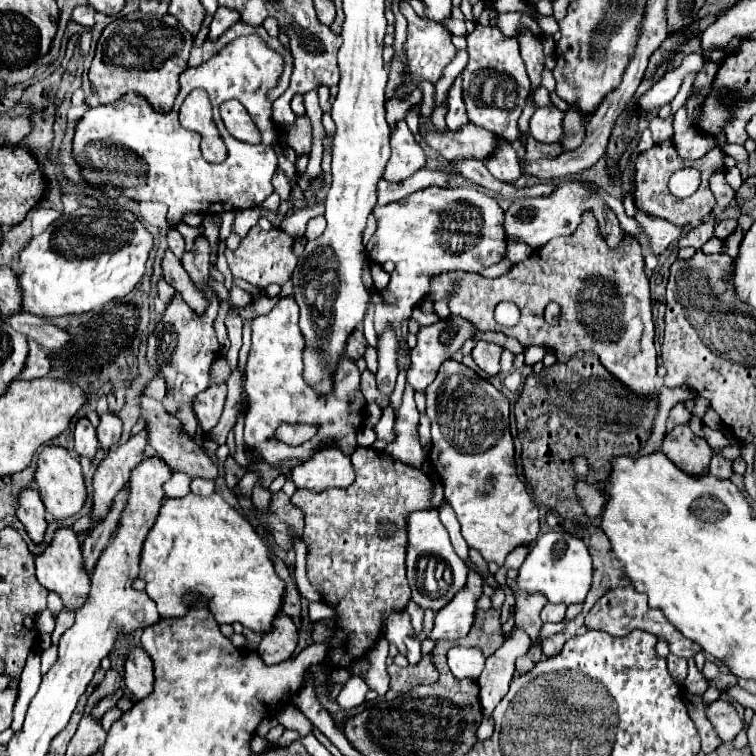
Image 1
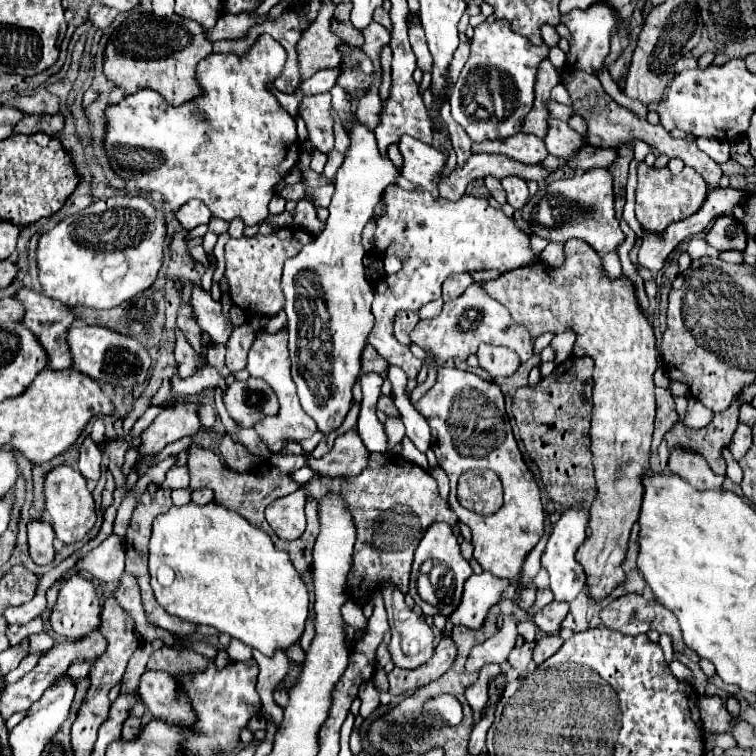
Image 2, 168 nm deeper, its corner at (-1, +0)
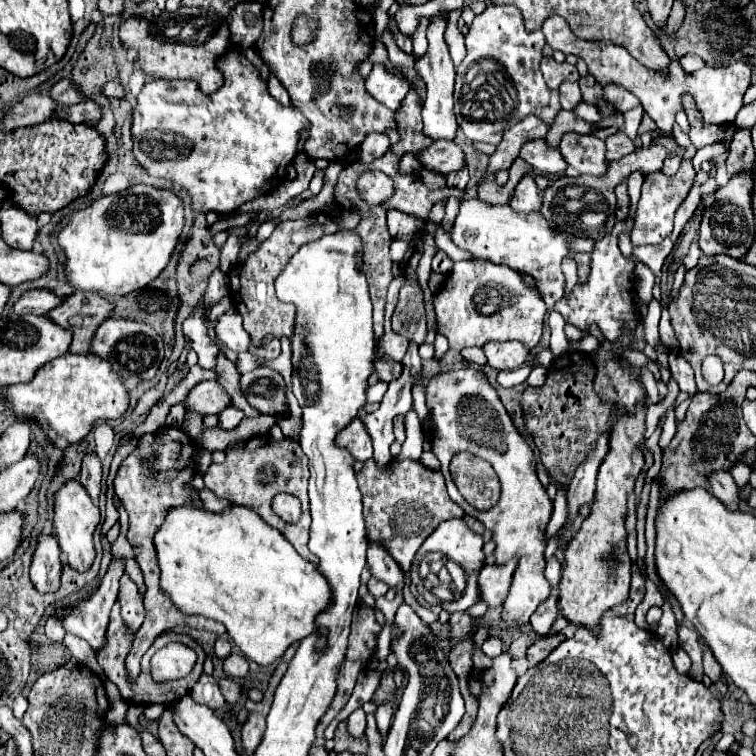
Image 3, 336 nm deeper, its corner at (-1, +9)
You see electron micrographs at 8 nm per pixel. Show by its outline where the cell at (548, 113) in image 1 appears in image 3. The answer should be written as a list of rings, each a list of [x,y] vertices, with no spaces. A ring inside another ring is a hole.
[[[565,133],[561,137],[559,151],[563,159],[575,167],[579,173],[591,173],[601,175],[605,173],[605,143],[593,135],[581,135],[581,133]]]

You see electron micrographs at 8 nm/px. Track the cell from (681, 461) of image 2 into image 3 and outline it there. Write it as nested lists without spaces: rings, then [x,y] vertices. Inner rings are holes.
[[[715,471],[707,475],[709,479],[709,491],[721,499],[725,505],[737,509],[737,499],[739,499],[739,489],[733,481],[733,477],[727,471]]]

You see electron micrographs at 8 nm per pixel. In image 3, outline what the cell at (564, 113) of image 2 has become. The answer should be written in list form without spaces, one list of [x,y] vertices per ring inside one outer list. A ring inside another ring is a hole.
[[[585,101],[577,103],[577,107],[573,109],[573,113],[575,113],[577,117],[589,121],[589,123],[597,123],[597,121],[601,119],[601,115],[597,113],[597,107],[595,107],[595,105],[589,105],[589,103],[585,103]]]

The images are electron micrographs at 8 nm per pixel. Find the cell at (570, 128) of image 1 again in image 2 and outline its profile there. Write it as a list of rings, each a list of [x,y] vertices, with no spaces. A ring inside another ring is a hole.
[[[565,68],[563,76],[561,76],[565,88],[569,90],[571,98],[573,98],[573,108],[579,116],[585,118],[587,126],[589,126],[589,136],[587,136],[587,144],[591,146],[599,146],[599,148],[617,148],[623,144],[631,144],[635,140],[643,140],[647,142],[651,148],[655,148],[659,154],[665,154],[667,158],[681,158],[685,162],[685,166],[695,168],[703,180],[711,186],[717,188],[721,174],[721,168],[717,162],[713,162],[705,152],[701,152],[693,142],[681,140],[681,138],[673,138],[663,126],[659,124],[649,124],[647,120],[639,118],[637,114],[633,114],[631,110],[619,106],[601,86],[599,78],[595,74],[583,72],[583,70],[573,70],[573,68]]]

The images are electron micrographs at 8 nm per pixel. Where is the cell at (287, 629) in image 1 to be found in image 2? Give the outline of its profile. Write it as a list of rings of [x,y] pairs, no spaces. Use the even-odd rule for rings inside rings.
[[[277,650],[275,658],[267,658],[261,652],[253,652],[253,660],[259,664],[259,682],[257,692],[263,702],[263,710],[273,716],[275,724],[281,722],[281,708],[273,702],[273,688],[283,680],[287,670],[293,666],[283,650]]]

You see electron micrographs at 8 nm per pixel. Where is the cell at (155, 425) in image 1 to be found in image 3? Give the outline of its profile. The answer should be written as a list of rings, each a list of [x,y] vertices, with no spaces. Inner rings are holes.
[[[259,435],[249,439],[243,447],[237,449],[227,449],[227,461],[217,465],[211,463],[207,473],[203,473],[205,487],[209,487],[217,497],[227,499],[235,505],[243,505],[259,513],[271,527],[279,529],[287,541],[297,549],[297,553],[311,561],[317,563],[317,557],[313,557],[307,549],[307,539],[309,539],[309,527],[311,527],[311,515],[309,515],[309,497],[307,497],[307,481],[309,481],[309,467],[307,467],[307,457],[301,453],[301,447],[293,439],[281,439],[275,441],[271,435]],[[277,493],[293,493],[301,499],[303,503],[303,517],[295,525],[287,525],[283,519],[279,519],[271,511],[271,499]]]

